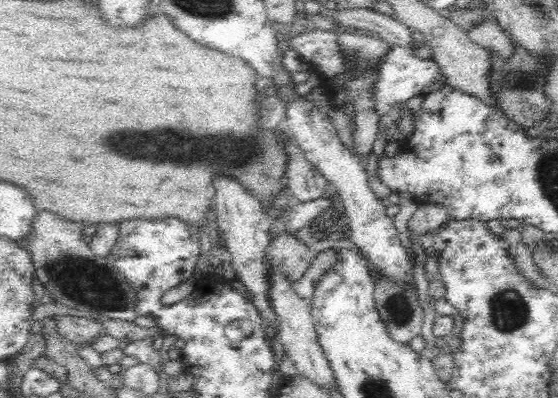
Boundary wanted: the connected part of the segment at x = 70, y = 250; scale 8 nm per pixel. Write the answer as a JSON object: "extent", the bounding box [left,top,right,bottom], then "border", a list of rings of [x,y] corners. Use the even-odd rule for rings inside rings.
{"extent":[16,209,137,322],"border":[[[39,209],[30,226],[31,233],[22,242],[16,243],[28,251],[34,271],[40,271],[39,283],[46,300],[68,308],[92,311],[110,319],[132,322],[137,317],[136,292],[126,282],[124,274],[106,263],[106,259],[92,255],[90,247],[82,243],[82,231],[88,223],[74,223],[54,212]]]}

